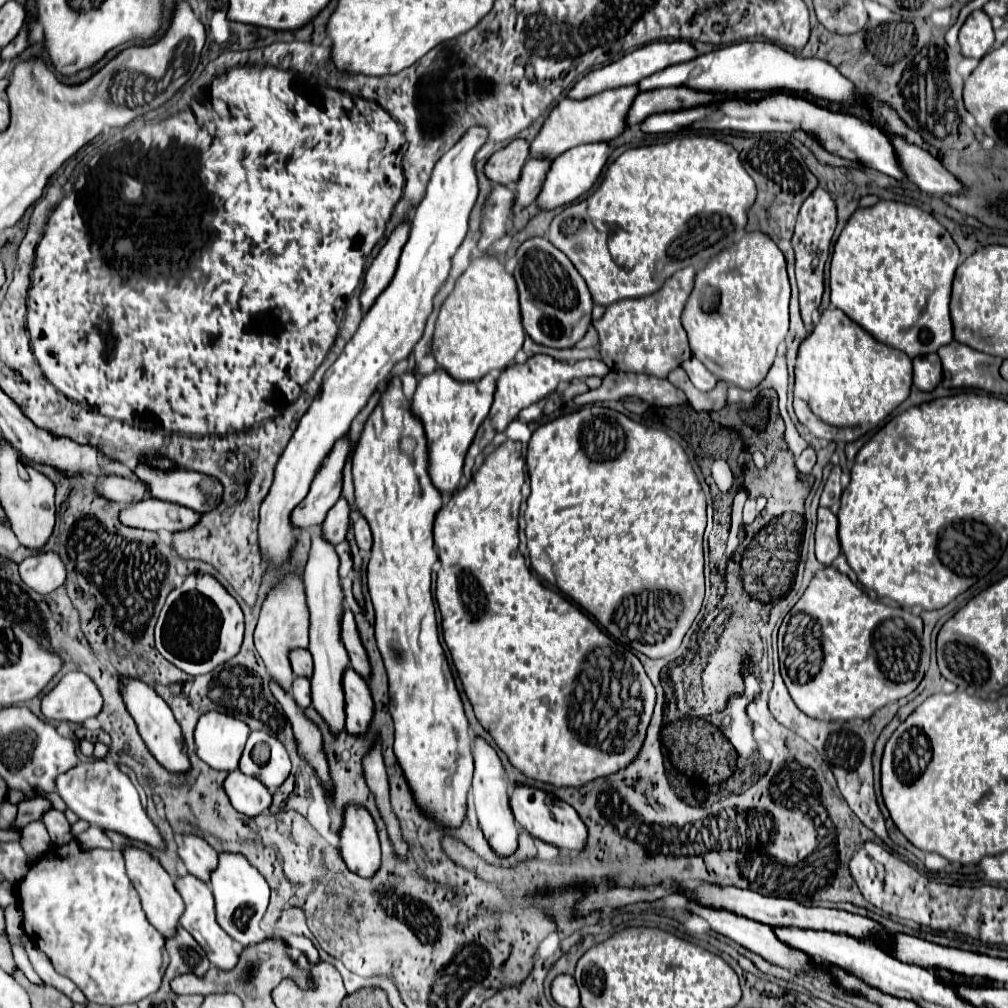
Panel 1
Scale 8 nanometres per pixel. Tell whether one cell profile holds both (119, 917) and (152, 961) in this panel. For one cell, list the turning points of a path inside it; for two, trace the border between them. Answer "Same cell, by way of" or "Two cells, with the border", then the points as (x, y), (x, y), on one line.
Same cell, by way of (140, 939)

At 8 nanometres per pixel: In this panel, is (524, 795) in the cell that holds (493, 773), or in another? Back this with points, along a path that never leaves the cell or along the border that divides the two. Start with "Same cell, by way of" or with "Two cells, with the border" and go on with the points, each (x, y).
Two cells, with the border (511, 788), (510, 806), (515, 821), (517, 822), (517, 825), (520, 827), (520, 830)

